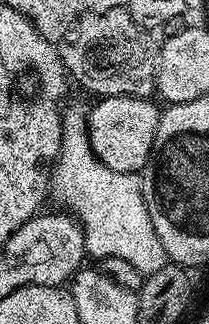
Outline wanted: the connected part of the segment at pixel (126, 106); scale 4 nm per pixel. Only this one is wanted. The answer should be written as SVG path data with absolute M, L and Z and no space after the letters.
M111 96L94 102L97 103L94 104L93 111L88 111L87 114L89 144L93 149L93 155L107 168L111 168L115 172L137 174L144 170L153 147L155 132L159 128L159 120L161 119L159 106L156 106L149 98L132 98L131 96Z

